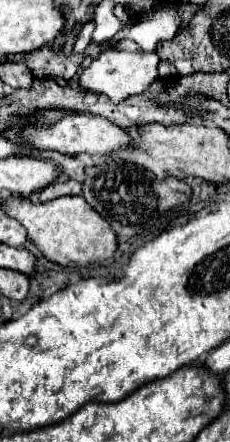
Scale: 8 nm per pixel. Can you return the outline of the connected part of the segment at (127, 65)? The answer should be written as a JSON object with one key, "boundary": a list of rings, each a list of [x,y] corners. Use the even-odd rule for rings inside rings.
{"boundary":[[[106,50],[102,52],[84,72],[80,74],[80,88],[84,92],[96,92],[106,94],[114,104],[142,94],[154,80],[158,80],[158,54],[154,52],[118,52],[118,50]]]}

